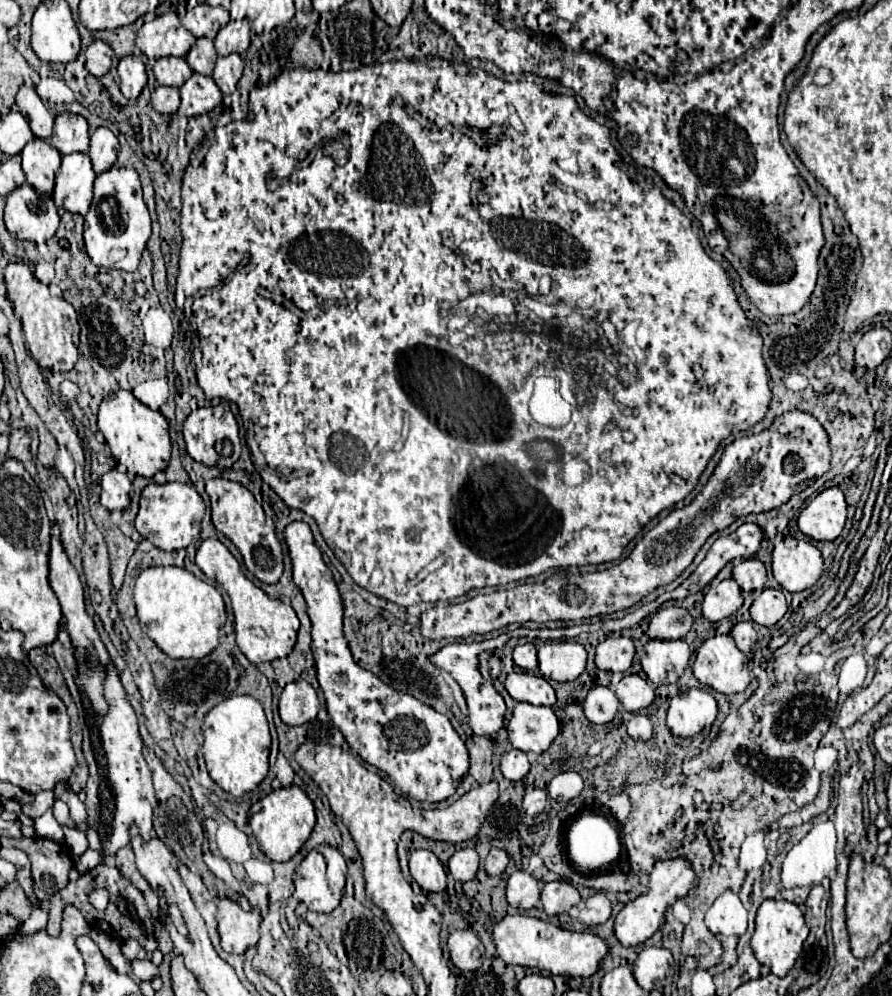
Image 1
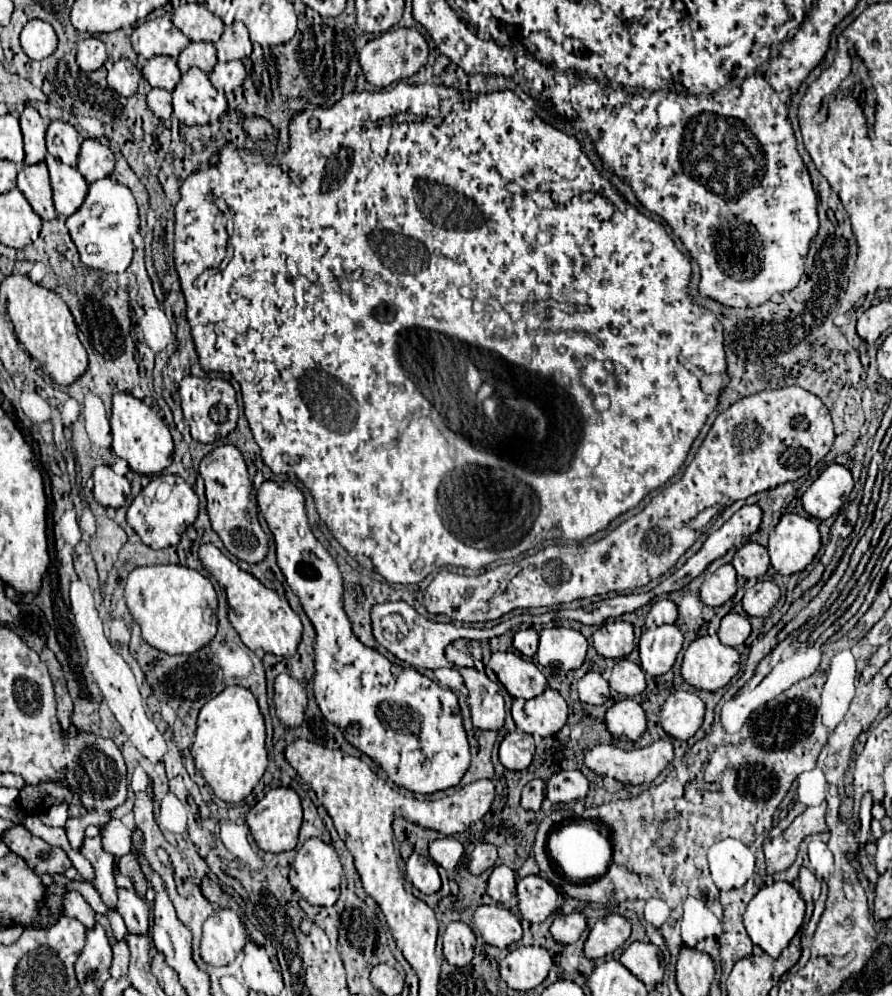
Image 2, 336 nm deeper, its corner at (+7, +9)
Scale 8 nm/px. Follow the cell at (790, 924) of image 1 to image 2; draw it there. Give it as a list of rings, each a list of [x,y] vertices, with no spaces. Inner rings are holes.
[[[776,881],[772,885],[762,887],[756,897],[748,903],[744,911],[744,927],[752,939],[754,945],[758,945],[762,951],[766,951],[772,959],[778,959],[782,949],[790,943],[790,939],[796,935],[804,921],[804,901],[798,895],[798,891],[786,883],[786,881]]]

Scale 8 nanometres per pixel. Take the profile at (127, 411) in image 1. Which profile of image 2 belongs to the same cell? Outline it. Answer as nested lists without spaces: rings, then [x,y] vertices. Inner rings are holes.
[[[116,393],[114,405],[112,405],[112,451],[128,463],[128,467],[140,475],[154,475],[164,471],[170,465],[170,457],[174,451],[172,435],[164,421],[158,417],[154,409],[150,409],[144,401],[128,395],[128,393]]]

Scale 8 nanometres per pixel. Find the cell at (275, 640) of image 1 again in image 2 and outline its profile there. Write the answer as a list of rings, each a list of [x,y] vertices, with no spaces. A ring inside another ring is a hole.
[[[206,543],[198,551],[202,567],[226,589],[228,595],[228,619],[236,633],[240,635],[242,643],[252,651],[264,651],[274,653],[282,657],[292,657],[298,649],[298,643],[302,639],[302,623],[298,613],[292,611],[286,599],[278,597],[276,591],[264,587],[254,575],[240,569],[236,563],[232,563],[218,547],[212,543]]]

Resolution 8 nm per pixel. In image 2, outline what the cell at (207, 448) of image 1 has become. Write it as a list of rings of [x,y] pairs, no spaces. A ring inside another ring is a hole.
[[[188,375],[180,383],[180,399],[182,399],[184,419],[190,425],[190,433],[196,441],[216,443],[224,439],[230,431],[234,431],[238,421],[238,403],[236,403],[236,391],[230,385],[230,381],[218,377]]]

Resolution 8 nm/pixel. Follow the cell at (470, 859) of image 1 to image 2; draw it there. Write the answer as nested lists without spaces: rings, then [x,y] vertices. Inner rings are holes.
[[[444,837],[430,843],[430,857],[444,869],[454,869],[462,857],[462,851],[462,843],[454,837]]]

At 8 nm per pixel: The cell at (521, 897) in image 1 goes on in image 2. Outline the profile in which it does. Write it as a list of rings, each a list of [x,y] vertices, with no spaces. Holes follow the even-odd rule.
[[[500,865],[492,871],[488,879],[488,895],[496,903],[506,903],[516,893],[516,877],[514,871],[506,865]]]

